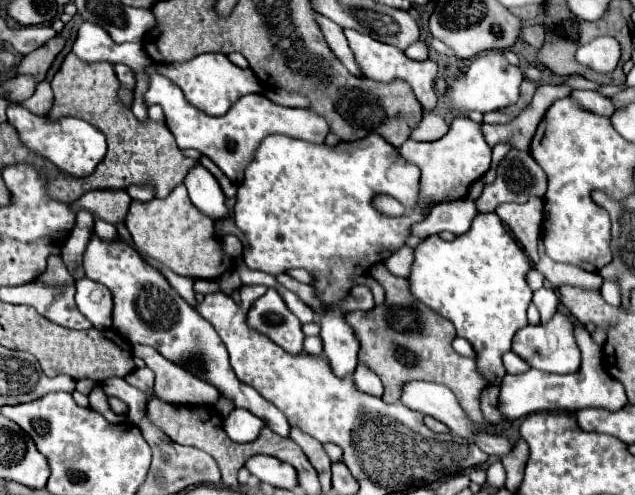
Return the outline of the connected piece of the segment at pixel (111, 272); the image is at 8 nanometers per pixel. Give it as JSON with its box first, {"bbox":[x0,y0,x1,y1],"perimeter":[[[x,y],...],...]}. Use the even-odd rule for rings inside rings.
{"bbox":[83,231,290,437],"perimeter":[[[94,231],[88,243],[88,249],[83,255],[83,268],[88,279],[94,279],[102,285],[106,285],[114,297],[114,329],[132,345],[150,345],[158,353],[162,353],[166,359],[170,359],[176,365],[190,367],[192,363],[198,363],[198,375],[212,383],[224,397],[232,399],[234,407],[248,409],[250,413],[258,415],[266,421],[266,425],[276,431],[282,437],[288,437],[290,423],[286,415],[268,399],[264,399],[254,387],[238,381],[234,375],[230,363],[228,363],[228,351],[224,343],[220,341],[214,327],[198,315],[194,307],[190,307],[168,283],[168,279],[154,267],[150,267],[142,255],[128,243],[124,243],[120,237],[112,241],[100,239]]]}

